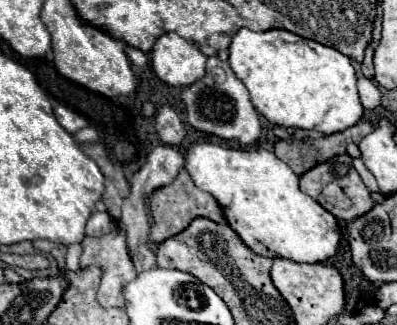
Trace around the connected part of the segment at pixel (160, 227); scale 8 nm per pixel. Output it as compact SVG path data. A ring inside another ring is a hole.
M179 170L177 178L163 186L163 188L157 188L153 194L151 194L151 204L149 204L149 210L151 210L151 218L153 218L153 224L151 224L151 234L147 238L147 244L157 244L157 242L163 242L179 232L183 232L189 222L197 216L205 216L205 218L211 218L213 222L217 224L225 224L225 218L223 218L223 212L219 210L219 204L215 202L215 198L211 198L211 194L199 190L193 182L191 182L191 176L187 174L187 170ZM179 188L181 188L181 196L179 196Z

